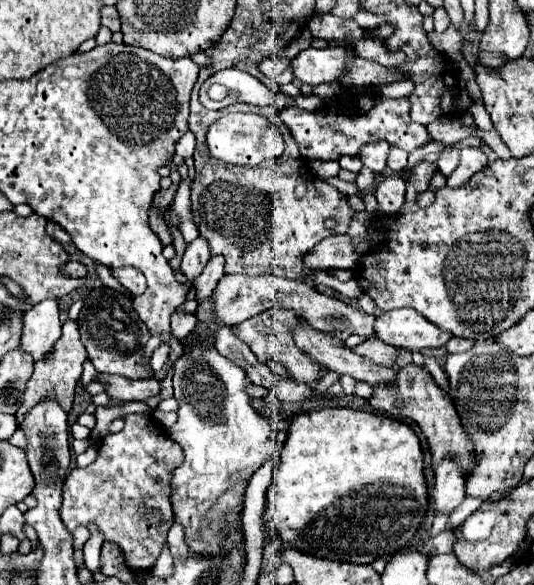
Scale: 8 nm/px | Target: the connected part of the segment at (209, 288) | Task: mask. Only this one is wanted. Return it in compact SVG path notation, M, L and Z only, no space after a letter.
M211 256L209 258L209 262L207 262L207 266L203 268L203 272L199 274L199 278L195 278L195 282L193 282L193 286L197 288L197 302L201 302L201 300L205 300L207 296L211 296L211 292L215 290L215 286L217 286L217 282L223 278L223 266L225 266L225 262L223 262L223 256Z

